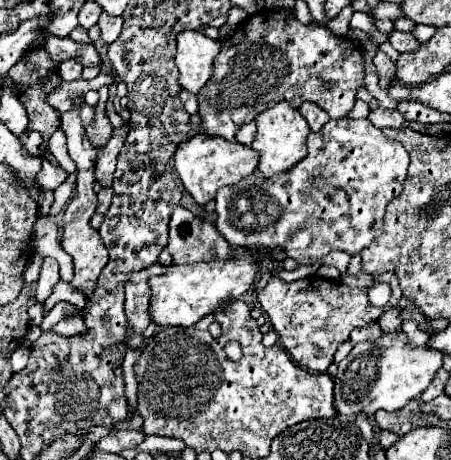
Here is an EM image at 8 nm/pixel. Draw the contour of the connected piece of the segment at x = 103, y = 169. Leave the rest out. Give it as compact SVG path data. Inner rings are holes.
M128 122L124 124L122 130L114 130L114 136L98 152L98 160L96 160L96 180L102 186L112 186L112 174L114 174L114 168L116 168L116 156L118 156L118 152L124 146L126 132L128 132Z

